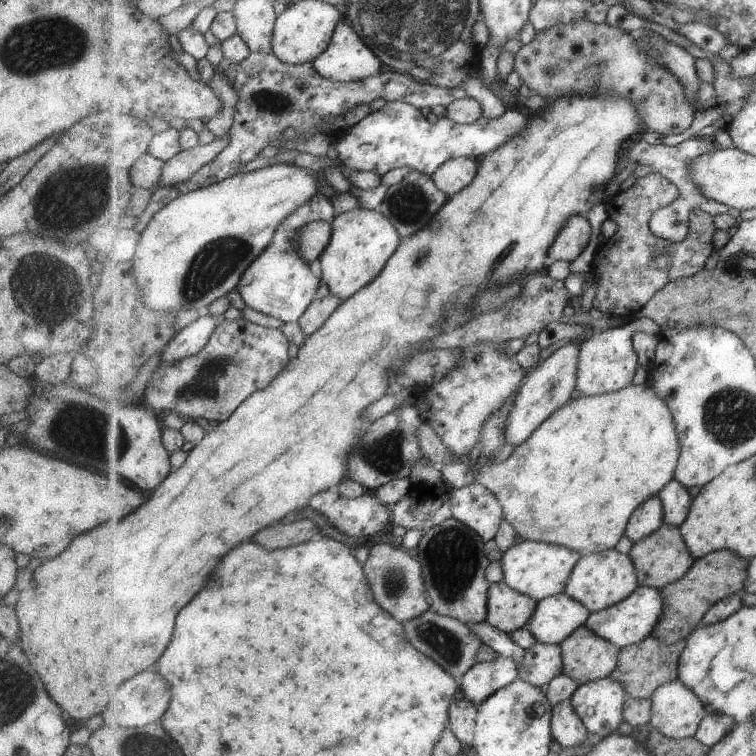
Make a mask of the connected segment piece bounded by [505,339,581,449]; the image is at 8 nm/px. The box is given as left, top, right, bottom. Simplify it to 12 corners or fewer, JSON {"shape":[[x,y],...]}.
{"shape":[[581,342],[527,373],[507,420],[516,449],[573,398]]}

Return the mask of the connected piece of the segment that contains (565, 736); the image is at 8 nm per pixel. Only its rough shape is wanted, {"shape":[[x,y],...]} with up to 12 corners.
{"shape":[[571,700],[554,705],[552,732],[564,749],[591,735]]}

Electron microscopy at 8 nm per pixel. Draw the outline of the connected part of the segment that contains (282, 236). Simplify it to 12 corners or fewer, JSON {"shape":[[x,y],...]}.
{"shape":[[317,193],[287,216],[237,292],[281,322],[298,322],[322,284],[299,254],[299,230],[332,221]]}

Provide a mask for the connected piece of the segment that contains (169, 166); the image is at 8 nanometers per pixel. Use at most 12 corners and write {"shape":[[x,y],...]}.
{"shape":[[223,138],[182,150],[165,162],[155,186],[175,188],[193,178],[229,144]]}

